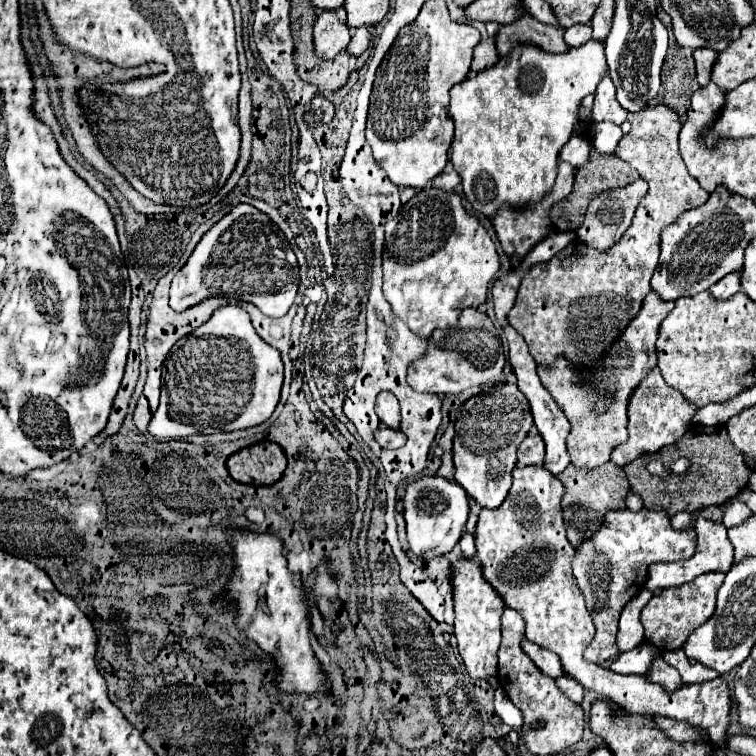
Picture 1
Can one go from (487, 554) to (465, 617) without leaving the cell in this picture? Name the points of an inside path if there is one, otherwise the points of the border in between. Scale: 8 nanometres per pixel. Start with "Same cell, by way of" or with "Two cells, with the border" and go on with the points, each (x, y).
Two cells, with the border (477, 560), (482, 570), (482, 577), (484, 577), (486, 583), (490, 584), (490, 587), (493, 587), (498, 592), (498, 595), (501, 596), (501, 598)

